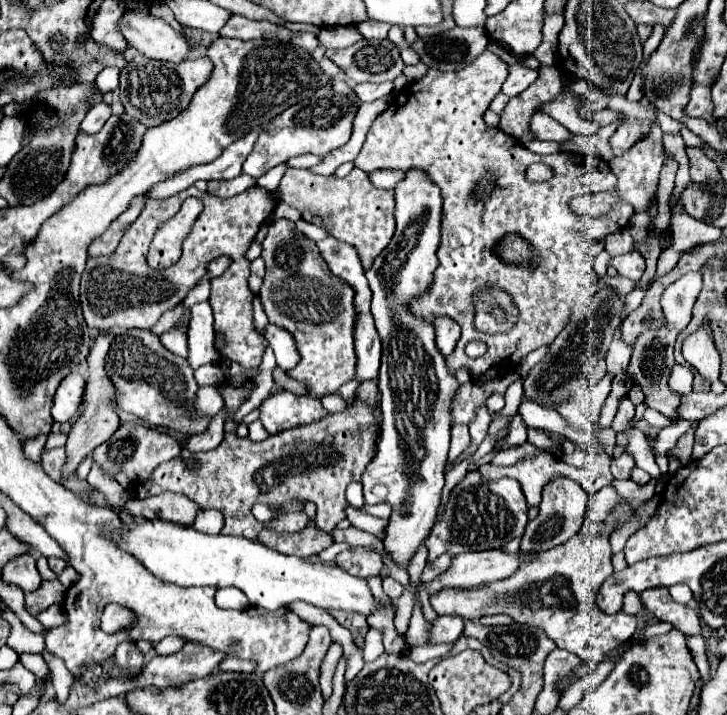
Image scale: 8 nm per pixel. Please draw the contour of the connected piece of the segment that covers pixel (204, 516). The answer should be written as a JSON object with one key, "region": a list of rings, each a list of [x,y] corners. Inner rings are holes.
{"region":[[[208,509],[208,511],[202,511],[198,513],[194,525],[194,529],[198,529],[200,533],[208,533],[208,535],[218,535],[224,527],[224,517],[220,511],[216,509]]]}

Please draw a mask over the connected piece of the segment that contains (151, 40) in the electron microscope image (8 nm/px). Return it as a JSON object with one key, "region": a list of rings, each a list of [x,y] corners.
{"region":[[[124,13],[118,25],[128,45],[150,59],[180,63],[190,51],[184,35],[178,35],[166,21],[150,13]]]}

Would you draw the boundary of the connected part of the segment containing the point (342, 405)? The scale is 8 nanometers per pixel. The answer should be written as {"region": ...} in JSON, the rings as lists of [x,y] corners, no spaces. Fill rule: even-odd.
{"region":[[[326,395],[326,397],[322,397],[320,401],[322,401],[324,409],[328,409],[330,413],[334,413],[334,411],[344,411],[344,409],[346,409],[346,401],[344,401],[342,397],[338,397],[338,395]]]}

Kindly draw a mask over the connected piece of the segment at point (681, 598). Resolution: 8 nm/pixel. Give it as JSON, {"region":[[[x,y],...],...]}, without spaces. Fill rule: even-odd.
{"region":[[[672,585],[672,587],[668,587],[668,591],[670,591],[672,599],[676,599],[678,603],[684,603],[684,605],[694,603],[692,593],[690,593],[690,589],[686,585]]]}

